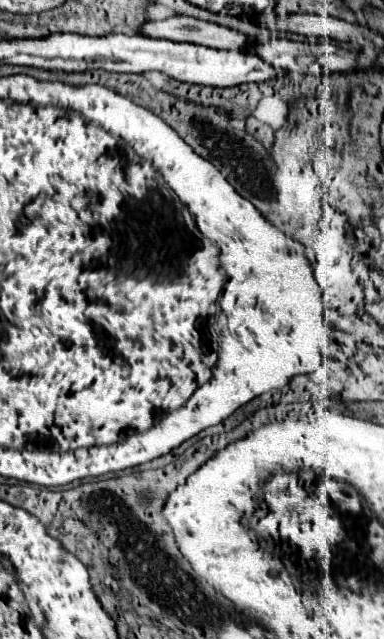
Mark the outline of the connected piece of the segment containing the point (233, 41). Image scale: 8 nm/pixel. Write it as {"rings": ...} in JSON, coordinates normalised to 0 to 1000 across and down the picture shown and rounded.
{"rings":[[[445,25],[419,34],[372,34],[362,41],[362,53],[451,66],[497,66],[570,78],[638,78],[648,66],[638,53],[492,25]]]}

